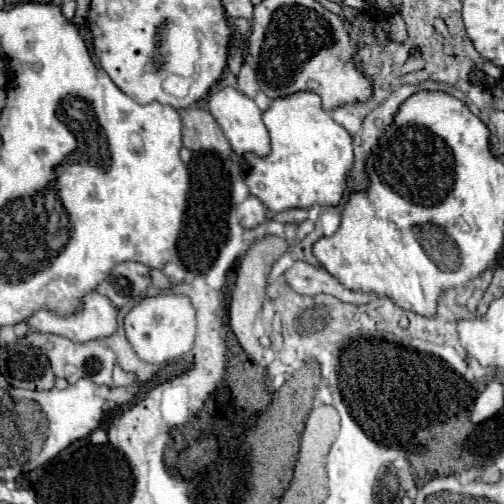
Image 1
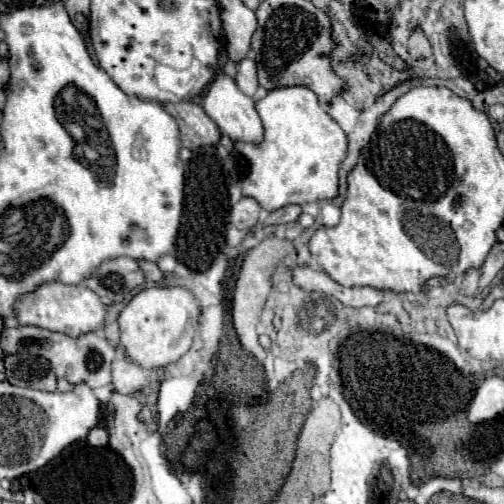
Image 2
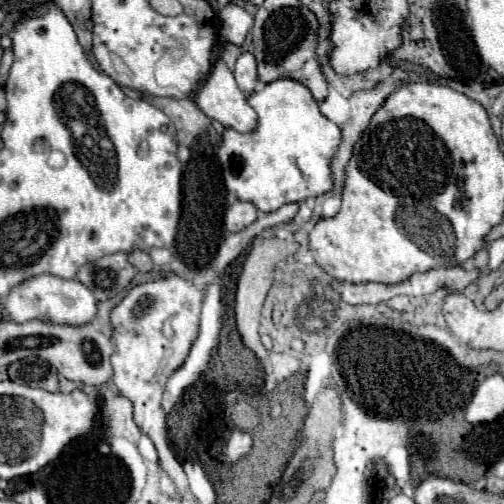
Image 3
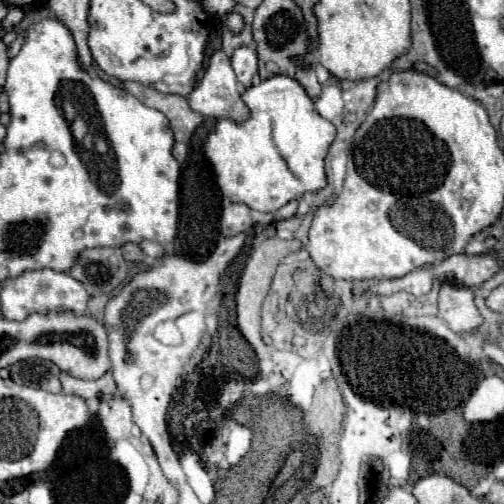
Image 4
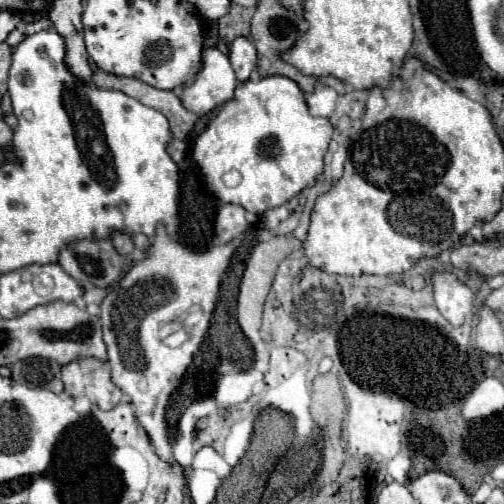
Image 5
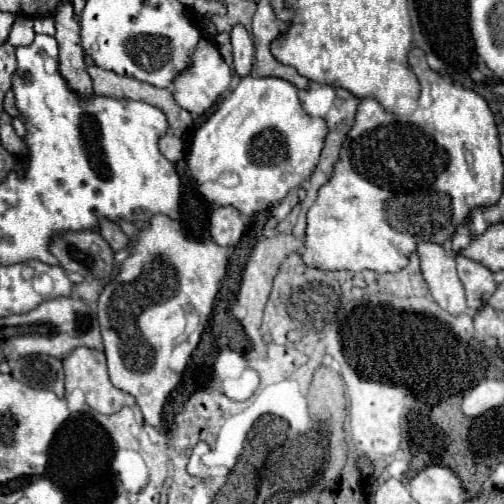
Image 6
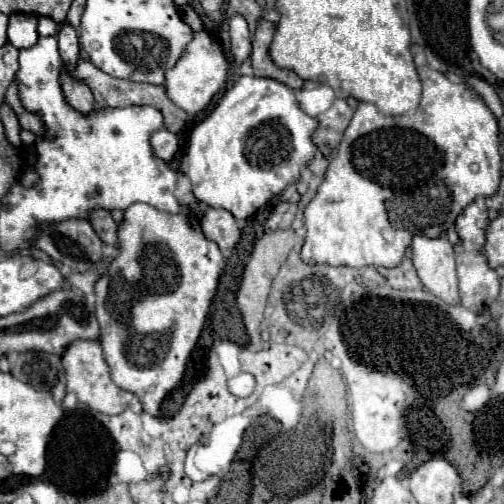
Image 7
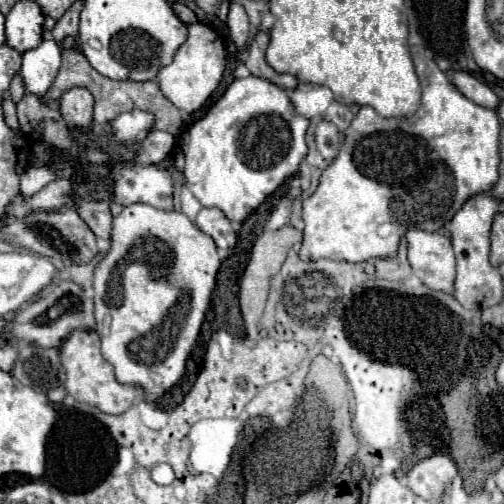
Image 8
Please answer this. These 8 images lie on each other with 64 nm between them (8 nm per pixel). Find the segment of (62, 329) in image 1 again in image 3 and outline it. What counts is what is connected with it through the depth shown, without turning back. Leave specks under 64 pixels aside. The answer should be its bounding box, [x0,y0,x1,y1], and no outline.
[4,274,96,326]

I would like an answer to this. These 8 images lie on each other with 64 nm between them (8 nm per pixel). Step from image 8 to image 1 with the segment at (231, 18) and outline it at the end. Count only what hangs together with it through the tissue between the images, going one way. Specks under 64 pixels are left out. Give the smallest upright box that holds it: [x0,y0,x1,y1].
[238,62,258,98]

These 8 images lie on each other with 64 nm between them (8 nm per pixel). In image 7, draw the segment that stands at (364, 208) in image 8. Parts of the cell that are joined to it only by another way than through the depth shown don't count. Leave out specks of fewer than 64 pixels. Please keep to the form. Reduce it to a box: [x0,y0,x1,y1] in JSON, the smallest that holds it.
[300,44,502,268]

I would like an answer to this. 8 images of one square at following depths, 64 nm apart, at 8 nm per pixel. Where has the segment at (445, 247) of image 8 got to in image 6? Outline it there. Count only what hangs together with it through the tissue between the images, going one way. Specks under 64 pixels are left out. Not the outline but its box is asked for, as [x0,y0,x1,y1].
[416,242,466,314]

